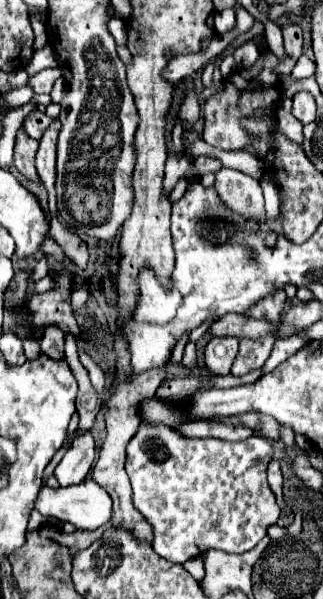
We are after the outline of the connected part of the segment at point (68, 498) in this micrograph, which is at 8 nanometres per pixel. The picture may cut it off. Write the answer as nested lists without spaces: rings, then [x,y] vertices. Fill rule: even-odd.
[[[90,477],[84,479],[82,483],[78,485],[70,485],[70,487],[58,487],[58,489],[50,489],[50,487],[42,487],[40,489],[40,495],[36,497],[36,503],[34,503],[34,509],[40,511],[46,519],[48,517],[54,517],[58,521],[68,521],[72,523],[76,529],[88,529],[88,531],[94,531],[98,529],[100,525],[108,523],[110,521],[110,515],[112,515],[112,499],[110,495],[100,487],[96,485]]]

